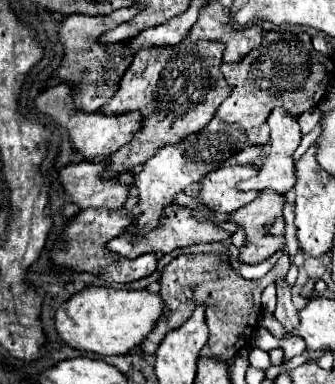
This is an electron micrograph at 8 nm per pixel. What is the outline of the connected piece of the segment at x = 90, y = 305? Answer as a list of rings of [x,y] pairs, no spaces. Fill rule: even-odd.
[[[86,286],[56,310],[56,332],[72,348],[98,356],[130,352],[162,312],[162,298],[146,290],[118,290],[108,286]]]

